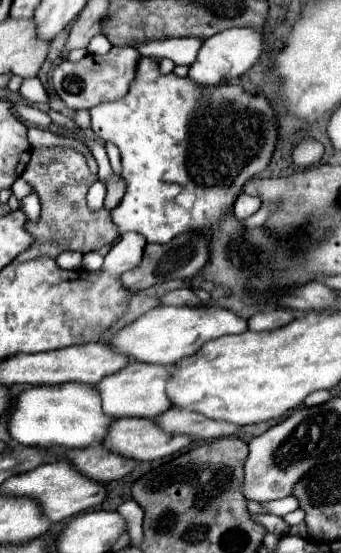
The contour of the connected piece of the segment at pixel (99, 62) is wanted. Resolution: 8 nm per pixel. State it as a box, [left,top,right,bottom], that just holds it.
[52,46,140,110]

